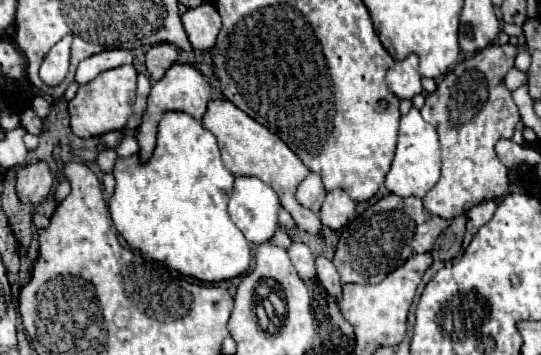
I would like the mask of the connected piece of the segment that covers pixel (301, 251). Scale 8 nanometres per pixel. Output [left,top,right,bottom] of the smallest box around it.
[287,242,315,280]

